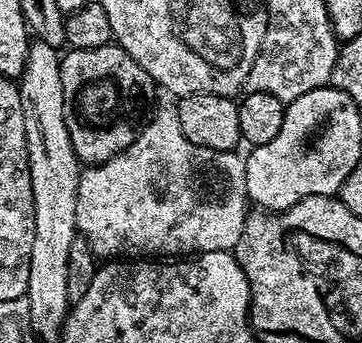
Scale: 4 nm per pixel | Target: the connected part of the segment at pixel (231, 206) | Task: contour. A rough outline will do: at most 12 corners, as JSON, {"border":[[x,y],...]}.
{"border":[[177,105],[81,171],[102,260],[233,251],[245,157],[192,144]]}

